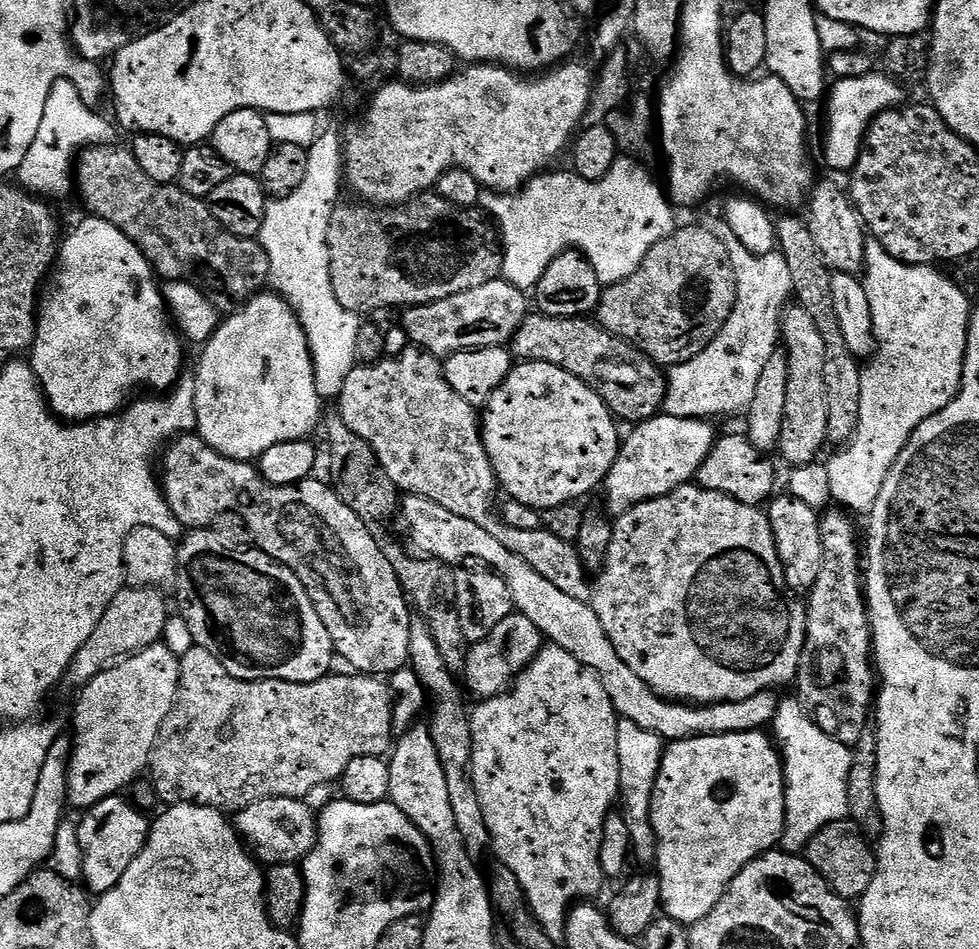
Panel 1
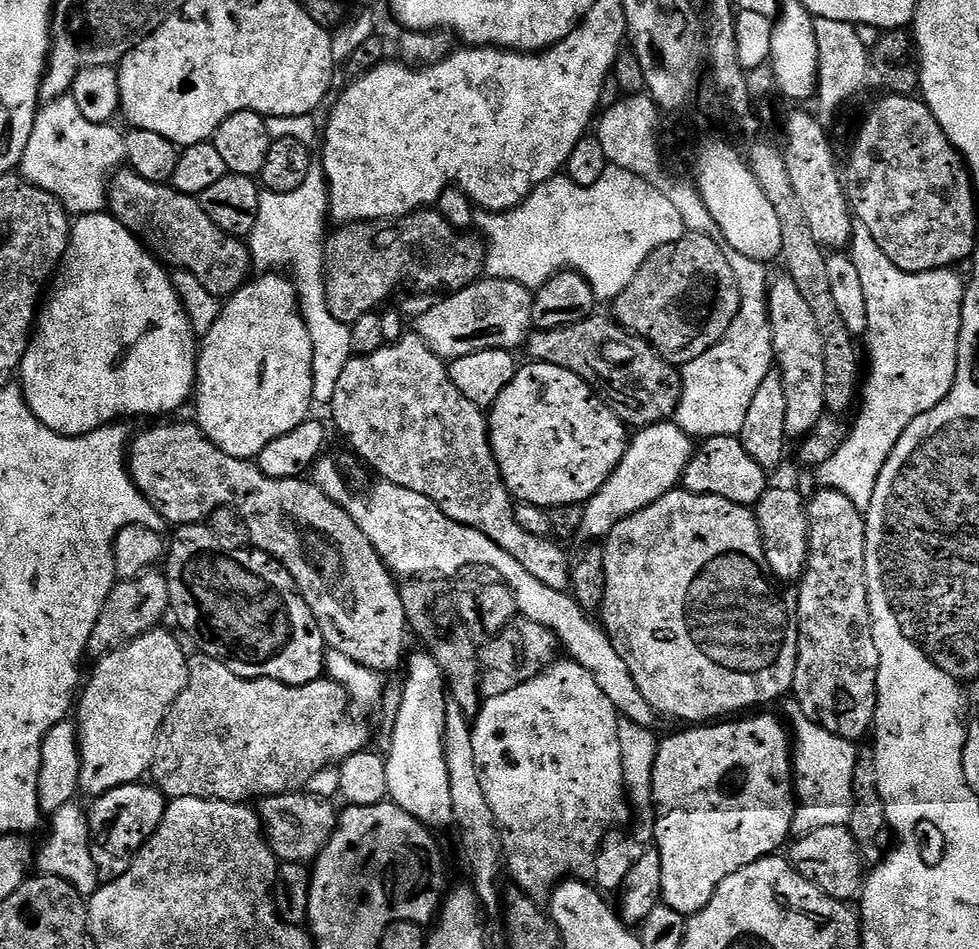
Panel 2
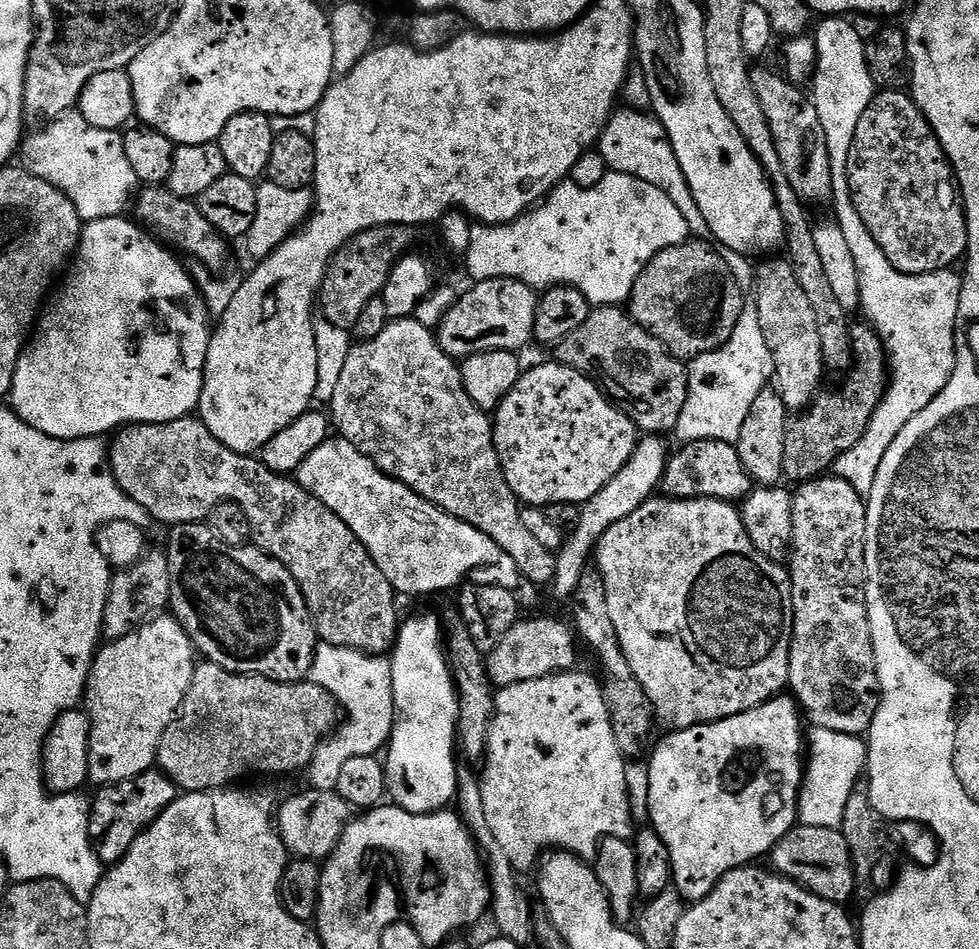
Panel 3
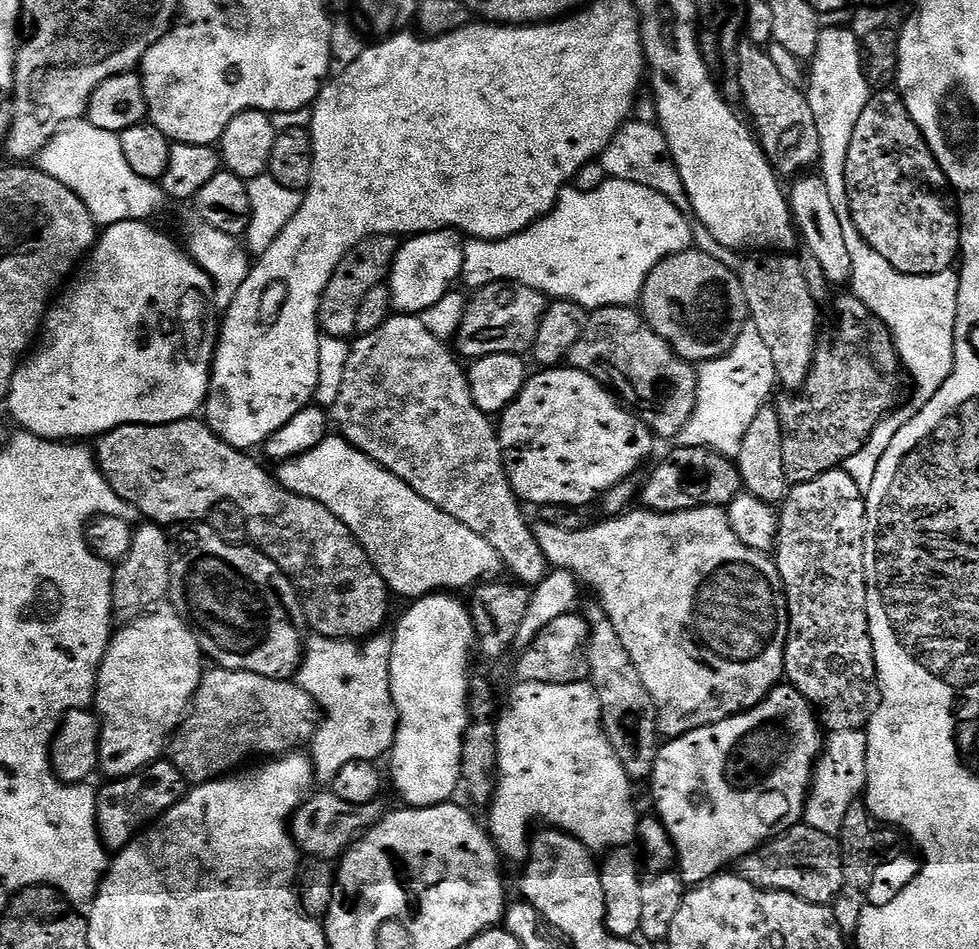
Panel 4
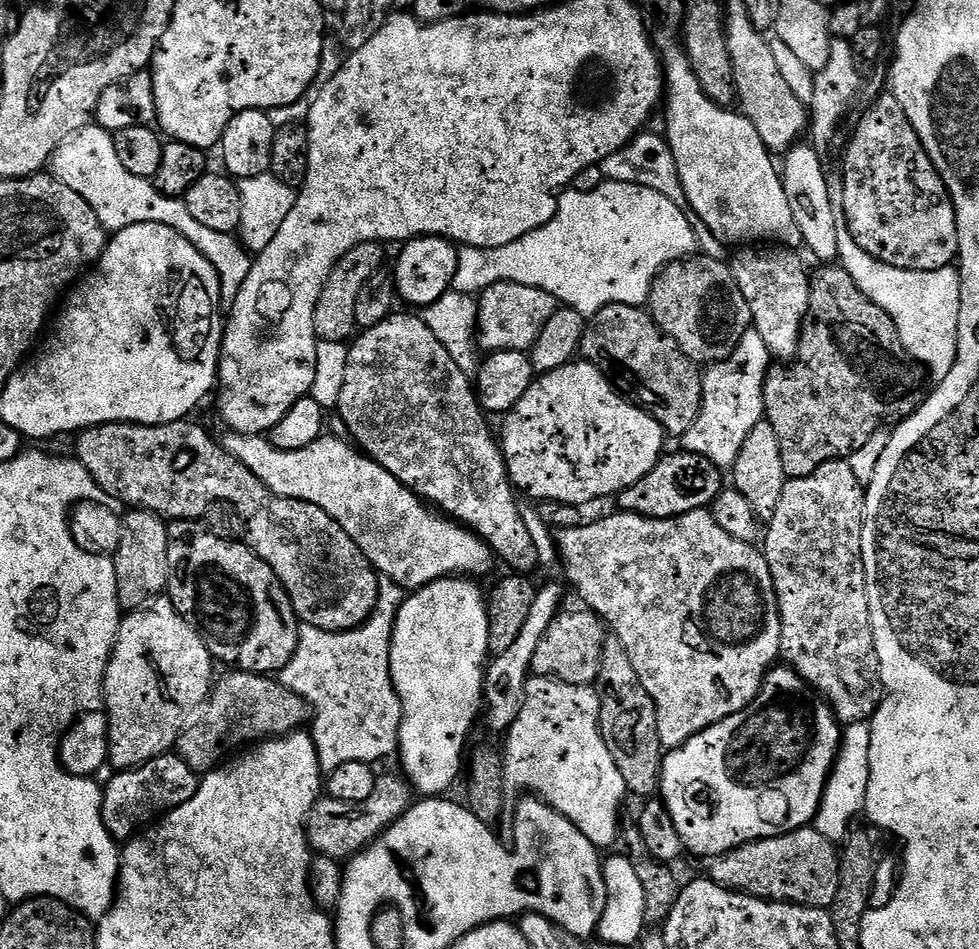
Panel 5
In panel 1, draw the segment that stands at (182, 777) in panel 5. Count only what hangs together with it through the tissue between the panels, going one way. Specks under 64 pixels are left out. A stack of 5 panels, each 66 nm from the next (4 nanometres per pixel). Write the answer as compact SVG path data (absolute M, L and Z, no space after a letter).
M117 794L110 798L102 798L92 808L83 813L80 825L74 831L74 844L80 850L82 858L82 884L93 897L106 895L118 882L122 882L122 874L130 870L130 862L138 858L138 854L148 841L150 820L145 813L127 795Z

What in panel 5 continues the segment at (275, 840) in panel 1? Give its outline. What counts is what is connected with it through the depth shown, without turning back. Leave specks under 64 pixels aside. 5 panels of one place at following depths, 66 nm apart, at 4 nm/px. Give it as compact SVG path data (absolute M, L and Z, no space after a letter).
M400 774L377 775L374 794L370 794L370 798L366 798L366 802L361 804L321 798L310 810L306 821L309 849L321 856L329 856L341 862L347 861L377 840L407 808L412 807L413 803L414 789Z

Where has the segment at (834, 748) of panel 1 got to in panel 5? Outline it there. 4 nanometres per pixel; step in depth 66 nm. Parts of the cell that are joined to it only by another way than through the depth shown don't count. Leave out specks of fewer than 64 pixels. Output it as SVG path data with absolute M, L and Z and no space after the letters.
M871 723L849 724L843 729L840 752L836 756L836 764L824 787L820 808L816 811L814 827L822 838L834 845L843 845L844 839L854 827L856 815L864 812L866 790L870 786L870 734Z

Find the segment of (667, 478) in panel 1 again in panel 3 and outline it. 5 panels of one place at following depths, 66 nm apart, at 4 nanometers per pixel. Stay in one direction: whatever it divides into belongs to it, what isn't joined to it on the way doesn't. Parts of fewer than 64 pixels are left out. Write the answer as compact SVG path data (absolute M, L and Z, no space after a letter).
M645 435L637 443L634 454L630 454L626 466L622 466L622 470L618 470L618 474L614 474L614 478L610 478L610 482L606 482L606 486L602 486L598 494L594 494L594 498L584 501L580 510L579 526L572 529L556 552L556 569L550 591L558 599L564 602L571 601L574 590L578 590L578 578L582 578L582 574L589 567L602 534L606 534L606 530L610 530L614 522L622 522L622 518L630 518L634 510L638 510L657 495L658 489L664 483L666 463L666 451L664 452L664 444L660 440L663 439L659 435Z

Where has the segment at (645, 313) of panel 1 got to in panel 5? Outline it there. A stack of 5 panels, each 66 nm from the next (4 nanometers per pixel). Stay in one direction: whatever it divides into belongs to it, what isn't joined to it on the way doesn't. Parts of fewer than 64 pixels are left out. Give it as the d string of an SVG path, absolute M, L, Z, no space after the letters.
M693 254L683 260L675 260L673 264L667 264L652 279L646 308L654 323L670 338L674 338L682 354L690 357L697 366L711 366L730 358L738 342L742 342L742 334L752 328L750 306L746 306L742 290L738 290L738 282L734 282L731 267L724 260L715 260L703 254Z

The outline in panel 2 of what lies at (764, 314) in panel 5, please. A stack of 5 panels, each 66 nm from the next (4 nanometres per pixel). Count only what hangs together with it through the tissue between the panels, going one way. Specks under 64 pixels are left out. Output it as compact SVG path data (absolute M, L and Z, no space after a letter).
M786 274L781 280L773 279L768 290L768 317L772 331L772 355L775 367L782 378L782 386L786 390L786 434L789 438L803 438L812 433L818 422L825 419L826 409L826 362L822 354L822 334L818 334L818 321L810 311L806 298L802 298L802 290L794 286L794 282Z

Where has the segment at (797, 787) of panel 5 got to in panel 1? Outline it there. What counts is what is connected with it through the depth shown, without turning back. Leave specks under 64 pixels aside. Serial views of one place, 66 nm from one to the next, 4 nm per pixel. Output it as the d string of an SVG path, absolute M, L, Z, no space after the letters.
M767 731L755 732L727 732L726 734L714 734L713 736L691 736L685 740L673 740L664 749L664 757L660 759L660 769L656 775L656 785L652 791L650 805L650 832L654 837L654 860L656 856L656 868L660 878L660 902L663 915L674 918L686 926L696 924L706 914L718 906L728 888L751 860L757 860L766 852L771 852L781 843L784 834L784 815L786 814L786 794L784 793L784 762L780 755L780 749L774 743Z

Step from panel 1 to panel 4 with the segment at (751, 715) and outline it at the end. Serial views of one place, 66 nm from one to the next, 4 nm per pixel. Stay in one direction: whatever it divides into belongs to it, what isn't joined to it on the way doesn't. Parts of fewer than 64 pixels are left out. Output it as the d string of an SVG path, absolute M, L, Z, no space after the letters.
M329 435L318 446L314 446L314 450L292 460L285 460L277 468L280 469L275 469L274 475L283 488L326 506L326 510L330 510L334 518L347 526L395 595L397 592L400 596L408 596L407 598L419 598L441 590L456 590L452 588L468 590L473 587L474 582L491 577L488 576L491 572L501 571L498 550L494 550L494 546L490 546L486 538L478 538L474 530L462 526L462 522L450 518L450 514L438 510L438 506L426 502L426 498L406 486L402 478L390 474L390 470L362 454L339 435Z

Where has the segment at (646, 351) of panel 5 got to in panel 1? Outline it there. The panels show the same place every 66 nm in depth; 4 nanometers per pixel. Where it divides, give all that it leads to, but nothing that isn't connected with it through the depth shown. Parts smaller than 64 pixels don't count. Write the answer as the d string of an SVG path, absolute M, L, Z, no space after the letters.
M533 311L512 335L510 351L517 361L546 362L566 370L566 374L574 374L574 378L586 382L586 386L602 398L613 417L621 421L639 422L661 415L668 390L665 369L627 340L620 340L600 327L595 319L550 318Z

